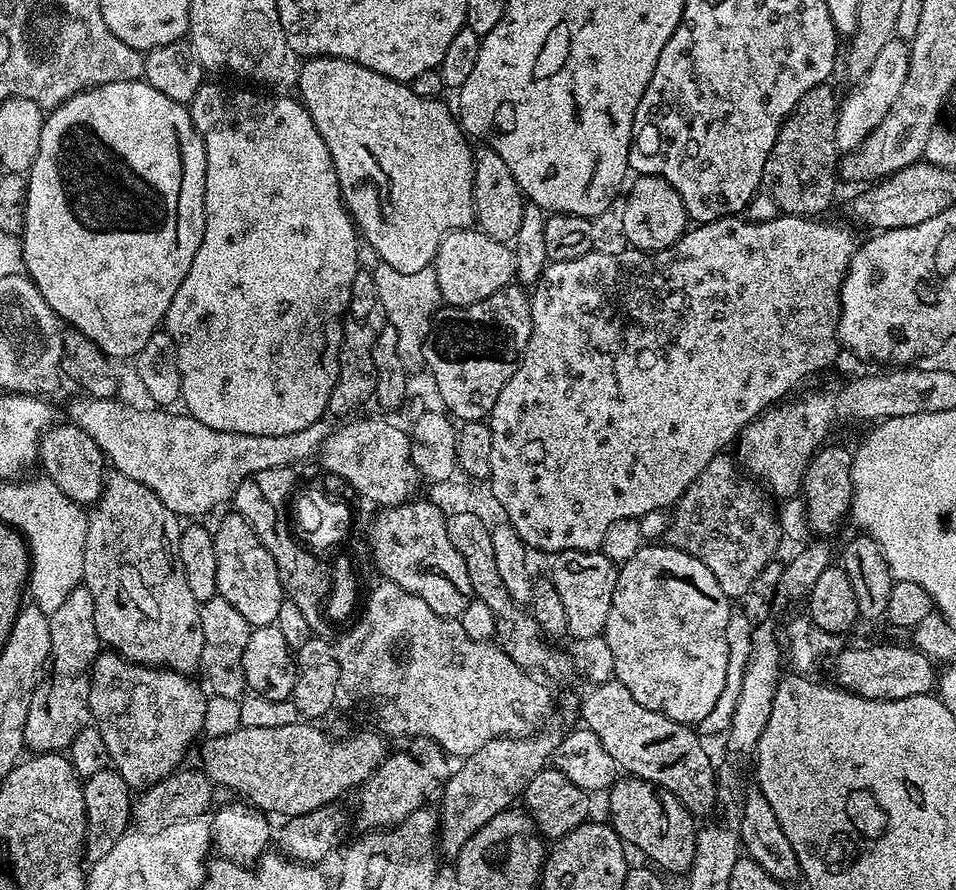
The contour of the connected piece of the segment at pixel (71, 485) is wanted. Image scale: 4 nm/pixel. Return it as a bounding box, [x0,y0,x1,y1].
[39,422,106,506]

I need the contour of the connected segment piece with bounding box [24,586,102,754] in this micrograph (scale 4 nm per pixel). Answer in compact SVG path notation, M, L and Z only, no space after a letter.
M75 588L65 602L49 615L48 625L51 646L48 677L35 690L24 731L25 747L36 754L63 753L78 736L78 732L91 723L89 682L92 664L102 650L94 624L93 595L88 588Z

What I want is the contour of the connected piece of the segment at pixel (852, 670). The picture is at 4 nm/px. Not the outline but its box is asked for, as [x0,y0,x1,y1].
[835,644,938,700]

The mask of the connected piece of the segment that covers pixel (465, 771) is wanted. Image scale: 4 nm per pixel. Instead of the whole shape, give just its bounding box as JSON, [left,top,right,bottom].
[438,732,557,858]

